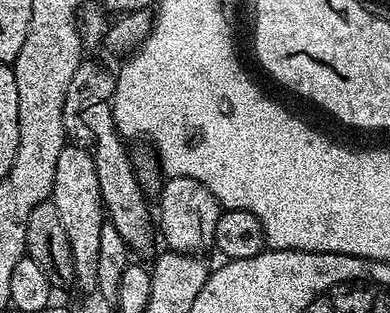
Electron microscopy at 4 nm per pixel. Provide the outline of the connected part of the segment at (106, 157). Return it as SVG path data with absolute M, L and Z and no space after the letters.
M111 102L92 107L87 115L87 125L92 134L90 150L94 157L94 169L98 172L98 193L104 202L107 222L118 229L122 241L126 241L133 256L151 256L157 250L156 243L158 247L158 227L154 222L154 211L153 208L152 211L148 208L144 187L136 176L136 167L132 164L131 153L128 152L129 144L116 128Z

